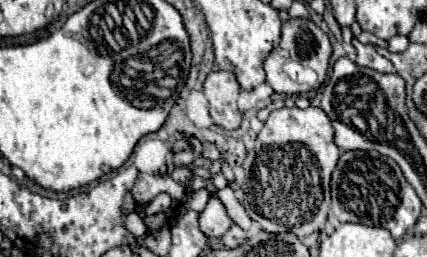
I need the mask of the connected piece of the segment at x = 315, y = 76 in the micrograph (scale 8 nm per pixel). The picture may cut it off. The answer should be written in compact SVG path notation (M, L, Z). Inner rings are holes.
M288 19L282 23L282 41L278 49L272 51L264 61L266 83L280 95L310 93L324 83L328 75L330 55L330 39L318 25L314 25L312 19Z

